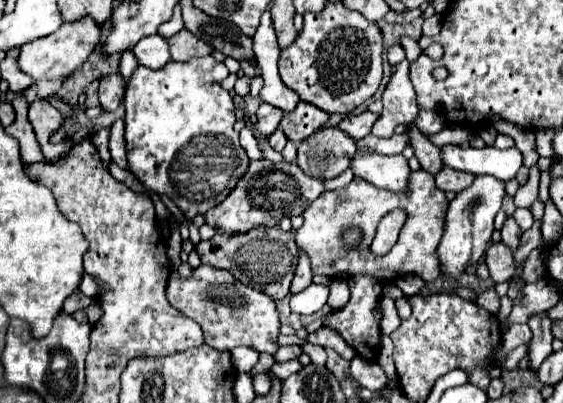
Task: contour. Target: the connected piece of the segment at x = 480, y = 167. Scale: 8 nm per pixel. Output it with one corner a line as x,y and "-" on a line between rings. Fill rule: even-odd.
455,145
441,147
443,163
459,169
459,171
469,171
473,175
493,175
499,181
507,183
517,177
517,171
523,167
523,155
519,149
495,149
495,147
485,147
485,149
461,149

